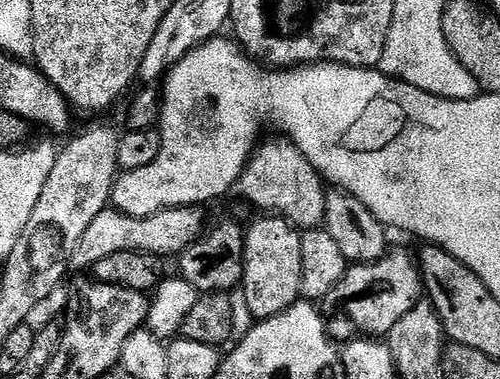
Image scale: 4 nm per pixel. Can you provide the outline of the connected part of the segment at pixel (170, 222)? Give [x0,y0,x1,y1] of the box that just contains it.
[70,205,203,270]

